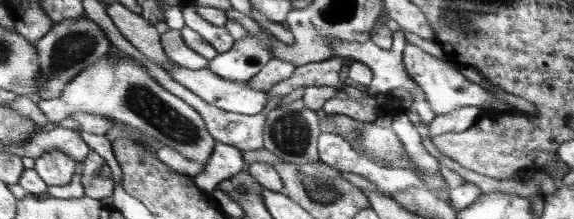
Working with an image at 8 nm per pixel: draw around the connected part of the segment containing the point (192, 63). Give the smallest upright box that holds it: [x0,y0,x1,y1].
[161,29,210,70]

